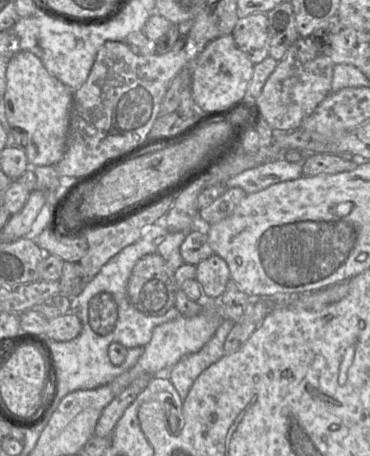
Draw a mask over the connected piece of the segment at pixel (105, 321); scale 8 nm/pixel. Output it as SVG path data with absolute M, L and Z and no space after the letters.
M101 292L88 304L88 324L100 336L113 331L117 322L117 304L111 294Z

